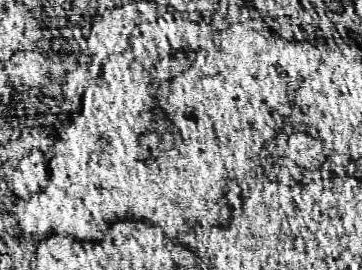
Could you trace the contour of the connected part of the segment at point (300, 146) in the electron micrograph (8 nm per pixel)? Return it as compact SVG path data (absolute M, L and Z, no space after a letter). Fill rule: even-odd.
M292 132L286 140L284 154L290 160L294 160L298 168L308 168L308 170L316 170L316 166L320 166L324 160L322 148L306 132Z

